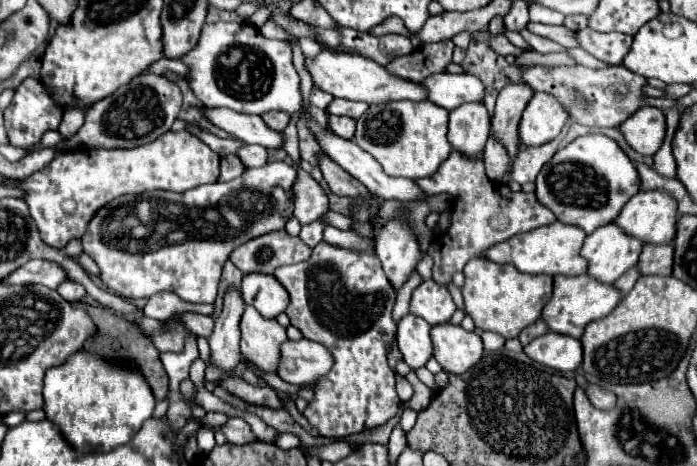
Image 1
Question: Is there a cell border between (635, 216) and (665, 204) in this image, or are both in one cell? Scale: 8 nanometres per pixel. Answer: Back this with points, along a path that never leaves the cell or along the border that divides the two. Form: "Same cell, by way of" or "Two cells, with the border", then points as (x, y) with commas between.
Same cell, by way of (650, 208)

